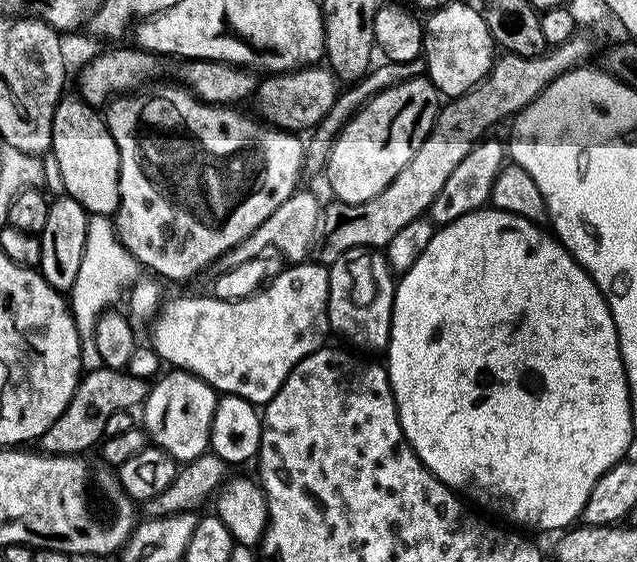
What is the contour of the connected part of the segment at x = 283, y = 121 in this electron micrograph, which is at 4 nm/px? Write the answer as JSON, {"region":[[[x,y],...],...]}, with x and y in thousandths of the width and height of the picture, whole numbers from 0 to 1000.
{"region":[[[484,117],[465,121],[462,128],[440,128],[408,141],[403,149],[403,180],[413,198],[411,212],[421,222],[443,228],[446,235],[474,237],[474,228],[491,231],[523,189],[532,173],[535,157],[529,137],[512,117]]]}

